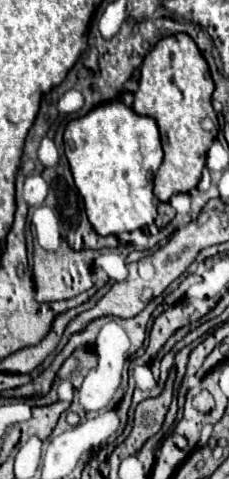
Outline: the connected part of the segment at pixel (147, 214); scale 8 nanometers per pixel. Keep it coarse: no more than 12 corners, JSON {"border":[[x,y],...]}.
{"border":[[120,99],[66,125],[98,235],[154,223],[162,143]]}

